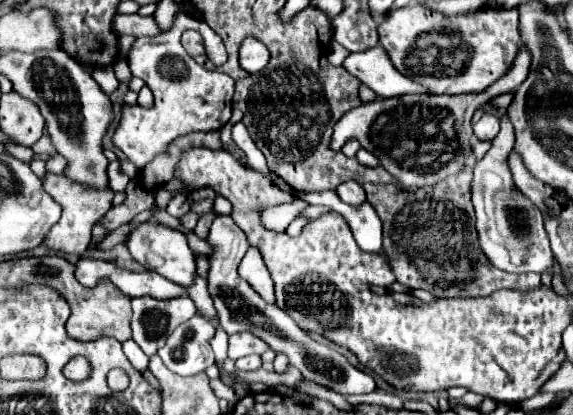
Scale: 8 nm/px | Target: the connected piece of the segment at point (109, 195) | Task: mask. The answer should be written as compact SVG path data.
M46 174L46 178L44 178L44 190L62 206L62 220L56 224L56 228L52 228L48 232L46 246L48 248L56 248L56 250L64 250L64 252L82 254L86 250L86 246L90 244L92 226L96 224L96 220L100 220L112 208L113 191L109 188L106 190L84 188L80 184L72 184L72 180L68 180L62 174L60 176Z

